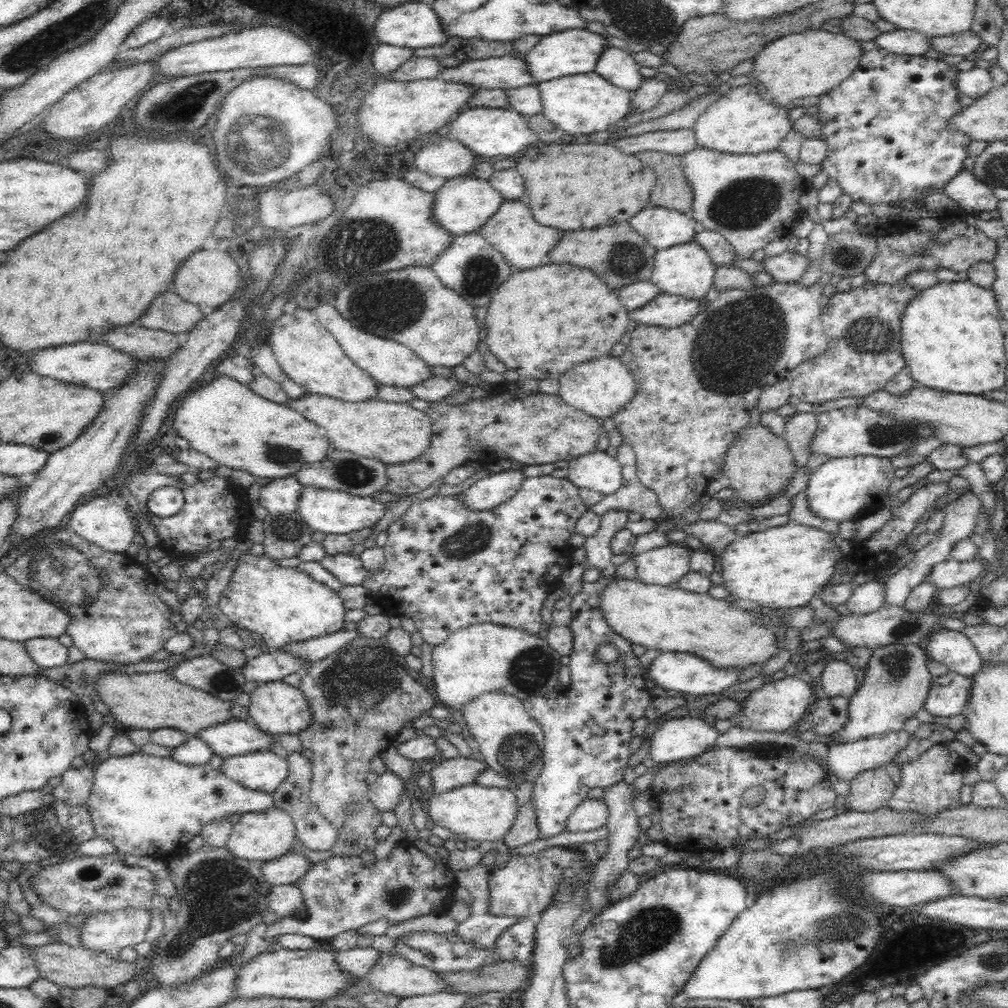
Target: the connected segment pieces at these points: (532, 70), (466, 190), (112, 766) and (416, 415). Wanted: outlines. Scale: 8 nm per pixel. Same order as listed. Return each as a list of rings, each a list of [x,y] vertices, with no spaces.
[[[571,28],[548,36],[541,36],[539,42],[523,55],[527,64],[527,71],[536,84],[563,76],[592,72],[595,70],[600,53],[606,47],[610,47],[606,38],[606,33],[596,34],[585,28]]]
[[[470,175],[448,179],[435,194],[431,215],[433,221],[452,235],[465,235],[477,231],[492,214],[498,212],[500,204],[504,202],[500,192],[497,192],[487,180]]]
[[[140,753],[130,756],[110,755],[106,760],[97,761],[93,767],[94,782],[85,805],[96,831],[95,836],[108,840],[124,854],[168,860],[173,856],[176,846],[184,846],[199,834],[202,826],[215,818],[227,818],[236,813],[242,816],[246,812],[266,812],[275,807],[272,793],[250,790],[208,764],[190,766],[178,763],[171,757],[159,758]]]
[[[306,393],[290,399],[290,409],[302,414],[326,431],[333,449],[374,458],[386,465],[407,463],[427,453],[432,438],[430,417],[407,402],[394,403],[382,399],[346,402],[329,396]]]

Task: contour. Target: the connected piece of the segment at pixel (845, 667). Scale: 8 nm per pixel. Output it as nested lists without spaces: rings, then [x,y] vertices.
[[[832,660],[825,664],[822,674],[822,689],[826,697],[844,696],[850,698],[858,688],[855,669],[846,661]]]

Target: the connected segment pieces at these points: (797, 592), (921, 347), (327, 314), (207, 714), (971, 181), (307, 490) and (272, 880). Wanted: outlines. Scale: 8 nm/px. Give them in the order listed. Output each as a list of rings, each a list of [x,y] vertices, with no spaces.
[[[786,524],[772,526],[762,531],[740,535],[716,553],[720,556],[723,587],[729,592],[728,598],[752,600],[752,602],[770,609],[804,608],[818,588],[825,588],[839,578],[835,575],[834,566],[839,558],[844,558],[838,545],[832,541],[830,533],[803,524]]]
[[[968,280],[964,282],[938,282],[934,286],[928,288],[923,288],[919,290],[919,293],[909,300],[906,308],[903,310],[900,319],[901,328],[901,351],[905,360],[905,366],[910,368],[909,375],[921,385],[925,387],[930,387],[932,389],[938,389],[941,391],[958,393],[963,395],[982,395],[985,392],[992,392],[994,390],[1004,389],[1004,383],[1006,380],[1006,367],[1007,358],[1005,355],[1004,346],[1004,322],[1001,318],[1001,314],[998,308],[998,303],[996,300],[996,295],[991,291],[991,289],[985,289],[976,284],[972,284]]]
[[[330,300],[324,302],[324,304],[319,304],[312,312],[318,317],[320,324],[338,341],[346,356],[356,366],[365,370],[380,385],[409,389],[427,378],[434,377],[431,367],[410,348],[395,340],[382,338],[359,329],[346,320],[346,317],[342,317]]]
[[[166,671],[150,674],[101,674],[97,677],[94,689],[115,720],[132,728],[151,731],[175,728],[194,736],[213,724],[222,724],[232,719],[231,701],[220,700],[212,694],[184,685]]]
[[[970,170],[958,172],[958,176],[954,176],[945,187],[944,195],[958,205],[958,213],[978,214],[997,209],[999,201],[994,193]]]
[[[303,485],[297,498],[297,511],[315,531],[347,535],[361,528],[374,527],[384,516],[385,504],[376,502],[371,496],[362,497],[340,490]]]
[[[298,852],[286,853],[274,860],[261,862],[259,867],[265,881],[270,887],[277,885],[294,885],[308,872],[313,862]]]

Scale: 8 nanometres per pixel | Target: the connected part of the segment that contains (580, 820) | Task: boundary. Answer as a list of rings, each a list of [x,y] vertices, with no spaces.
[[[585,798],[568,816],[565,830],[586,832],[604,826],[608,818],[608,807],[603,799]]]

